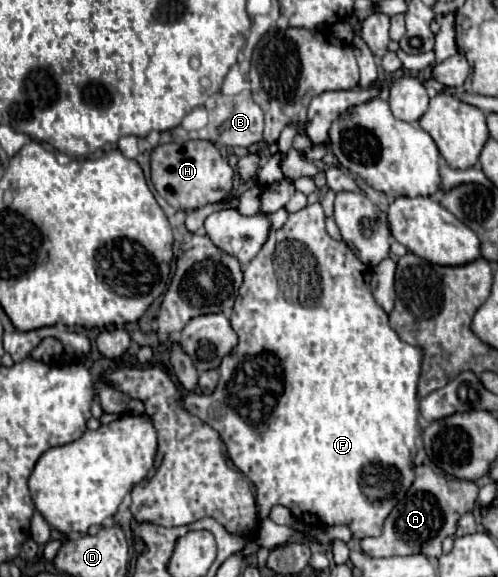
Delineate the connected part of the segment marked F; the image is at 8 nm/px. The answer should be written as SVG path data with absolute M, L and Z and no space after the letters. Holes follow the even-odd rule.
M320 202L308 204L306 208L298 210L296 214L288 216L288 222L270 234L262 250L254 256L254 260L244 266L244 282L240 286L236 304L232 308L230 324L234 332L238 334L236 348L222 358L220 364L220 380L216 390L210 396L198 396L198 394L182 394L182 406L198 416L202 422L218 430L222 442L230 450L232 464L256 486L256 504L258 504L258 516L264 520L268 518L268 512L276 504L284 504L296 520L302 520L302 516L314 514L318 520L326 526L332 524L346 524L350 526L352 534L358 538L364 536L378 536L382 530L384 518L392 512L396 506L400 494L406 494L406 490L414 482L414 450L416 450L416 438L420 436L418 426L418 400L416 400L416 384L422 370L422 350L418 346L406 344L388 324L388 314L378 306L378 302L372 296L370 290L370 268L364 266L356 254L342 242L328 236L324 228L324 210ZM240 446L248 448L248 456L240 456Z

